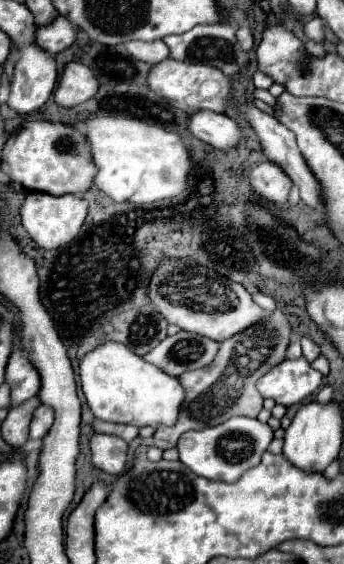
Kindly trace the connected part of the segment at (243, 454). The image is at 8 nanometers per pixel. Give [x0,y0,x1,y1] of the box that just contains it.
[177,416,273,482]

